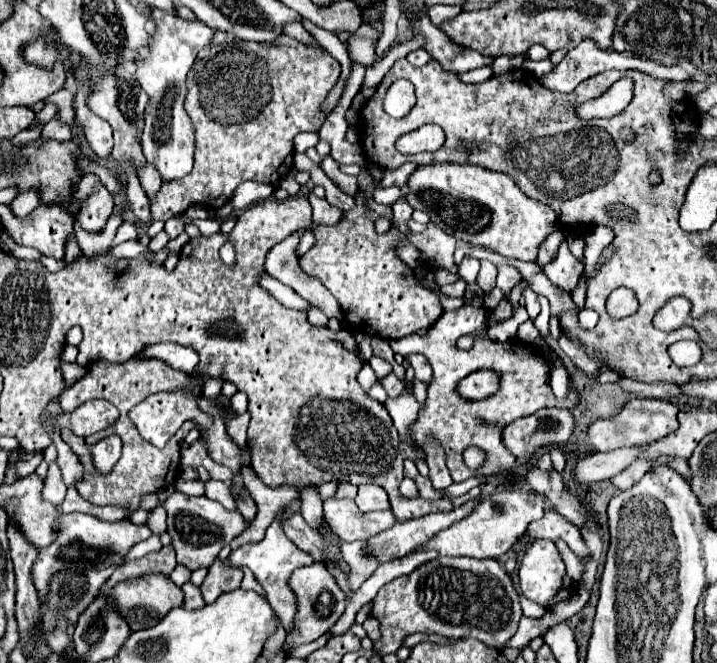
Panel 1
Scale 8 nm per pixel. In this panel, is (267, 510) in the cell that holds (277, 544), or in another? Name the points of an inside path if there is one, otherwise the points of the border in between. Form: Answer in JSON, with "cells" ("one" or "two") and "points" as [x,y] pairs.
{"cells":"two","points":[[248,543],[262,540],[268,526],[272,524],[276,517],[282,514],[282,511],[287,506],[294,502]]}

